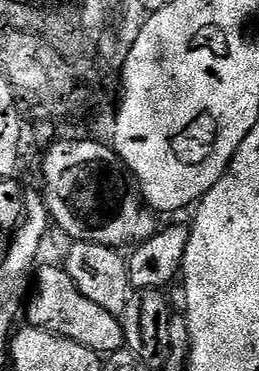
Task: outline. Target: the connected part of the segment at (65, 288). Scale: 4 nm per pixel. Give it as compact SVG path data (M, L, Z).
M42 267L36 273L31 295L27 300L28 323L32 327L53 332L56 336L79 342L79 346L87 346L92 352L98 354L122 351L126 347L125 328L121 325L122 321L107 310L103 310L103 306L95 306L91 298L83 298L83 294L79 294L75 282L71 282L64 267L48 267L45 269Z

